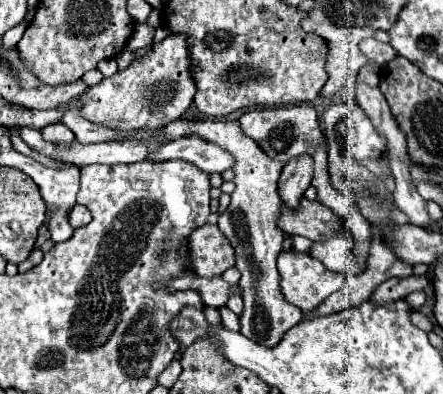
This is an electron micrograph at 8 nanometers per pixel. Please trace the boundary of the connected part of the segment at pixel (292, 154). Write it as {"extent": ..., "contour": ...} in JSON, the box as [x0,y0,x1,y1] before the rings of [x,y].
{"extent":[238,104,324,164],"contour":[[[310,104],[280,106],[280,108],[252,108],[252,110],[246,110],[238,122],[242,132],[248,138],[252,138],[272,160],[278,160],[282,164],[302,154],[314,156],[316,146],[324,140],[318,114]]]}

